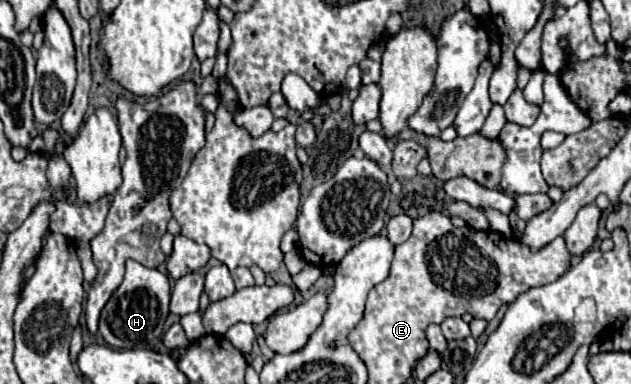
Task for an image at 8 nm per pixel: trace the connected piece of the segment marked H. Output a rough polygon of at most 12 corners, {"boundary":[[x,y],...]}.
{"boundary":[[129,259],[99,315],[115,349],[155,345],[169,315],[167,275]]}

